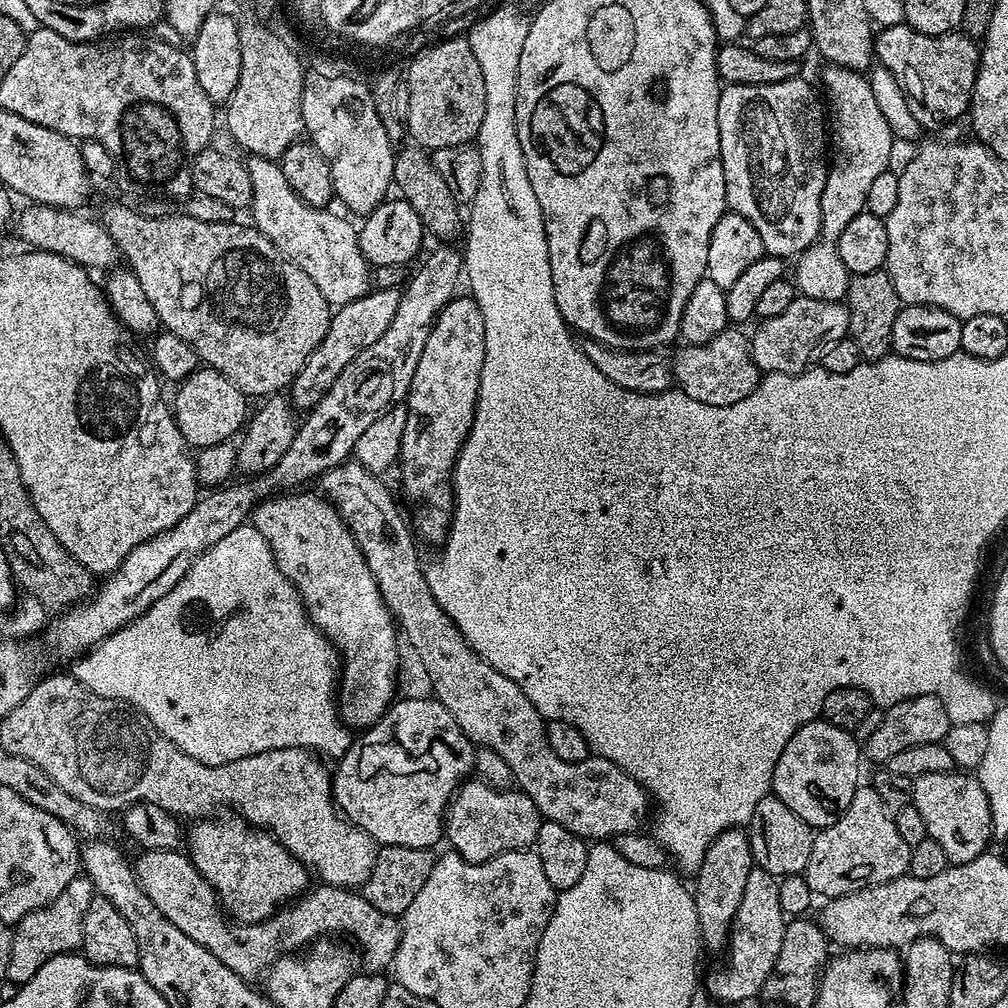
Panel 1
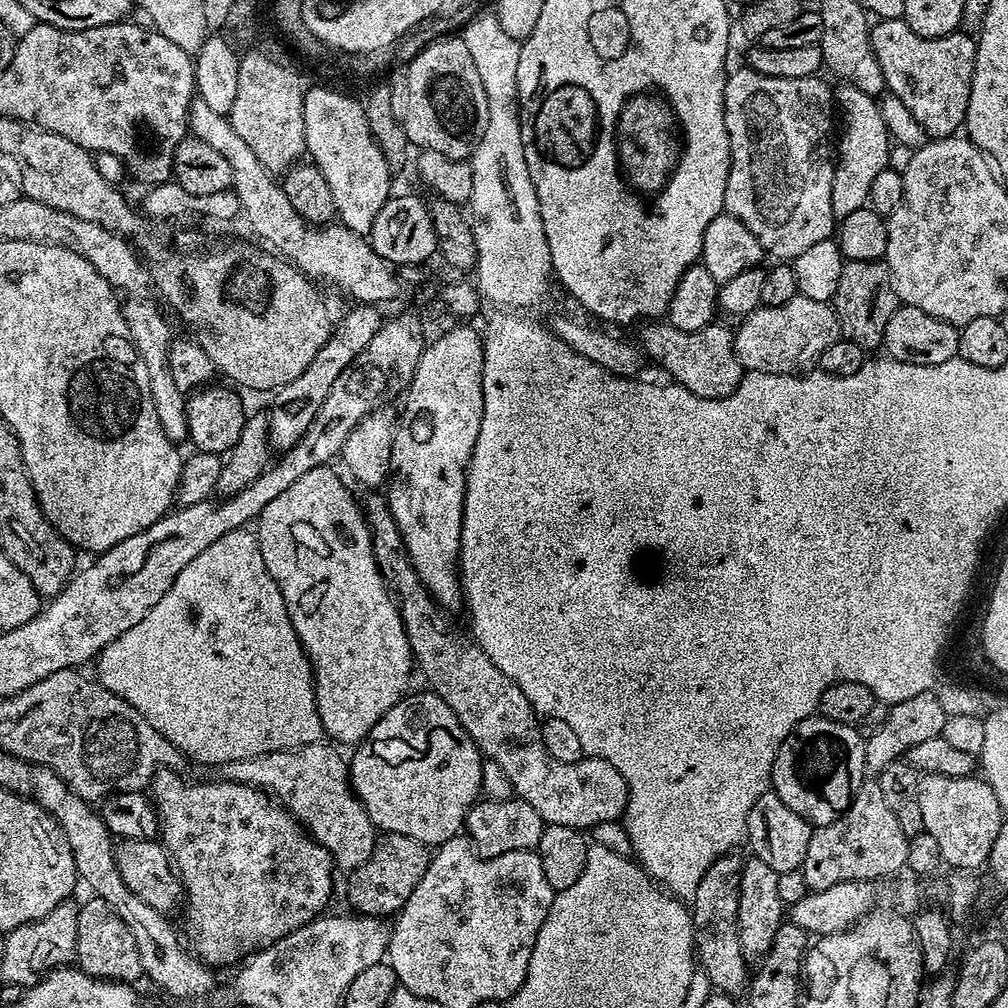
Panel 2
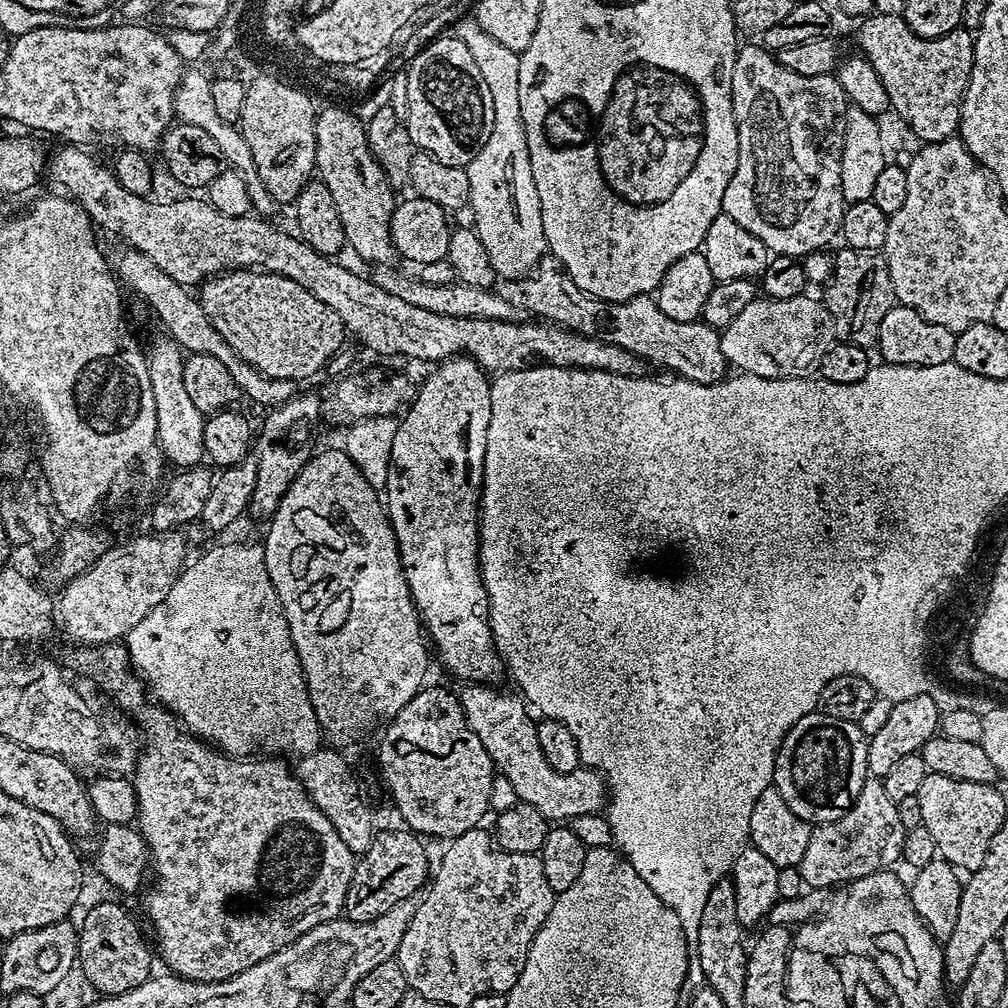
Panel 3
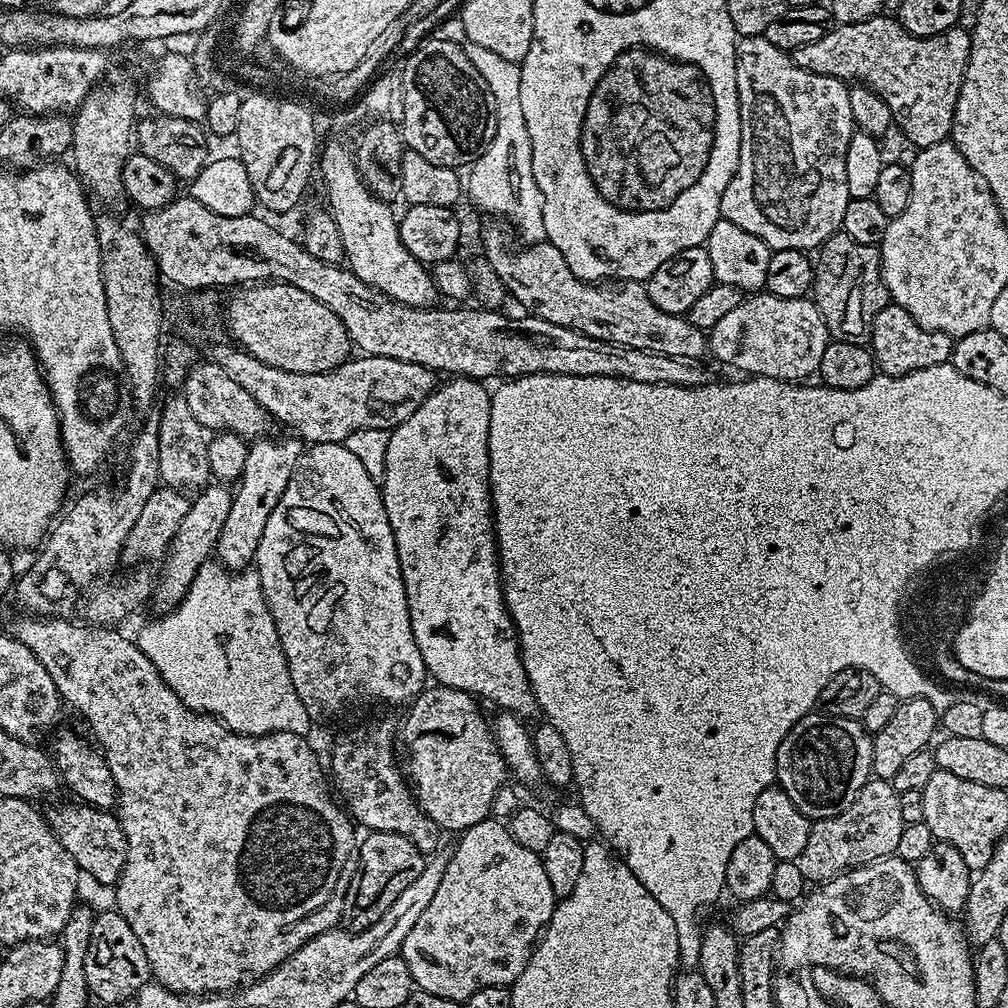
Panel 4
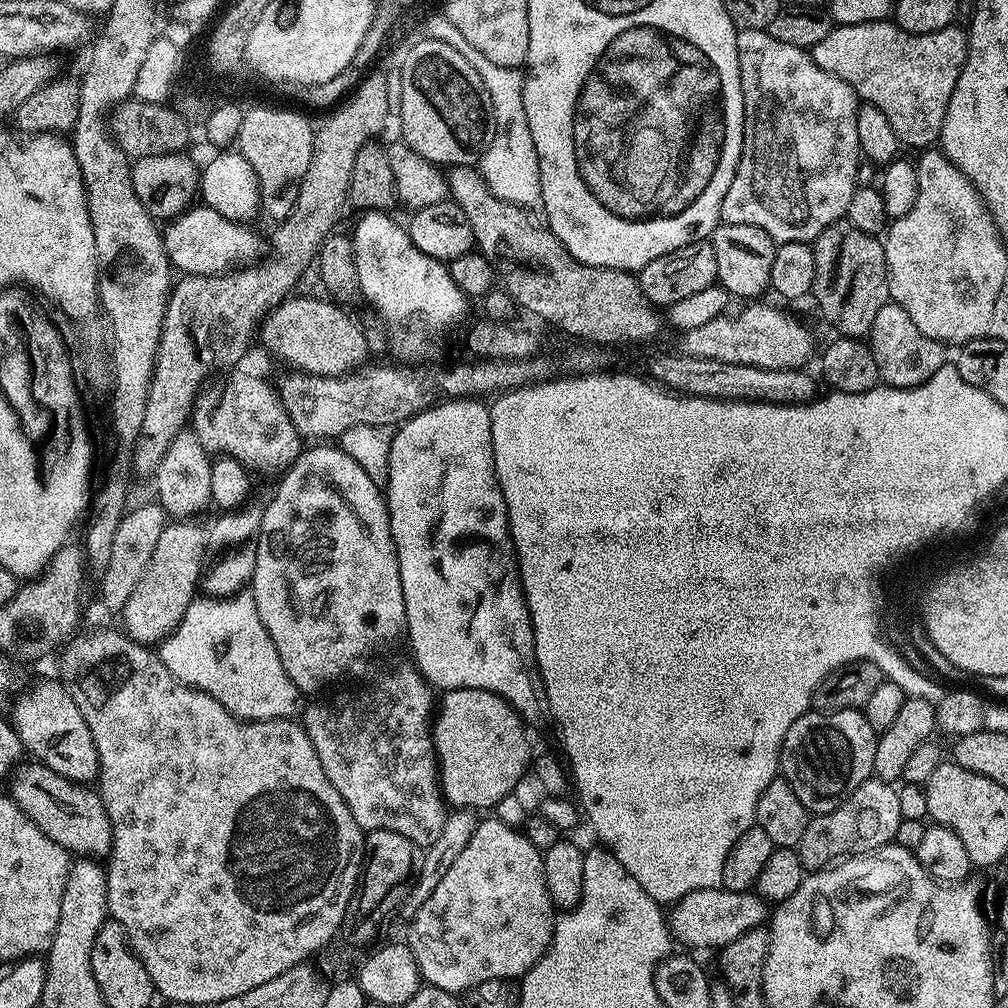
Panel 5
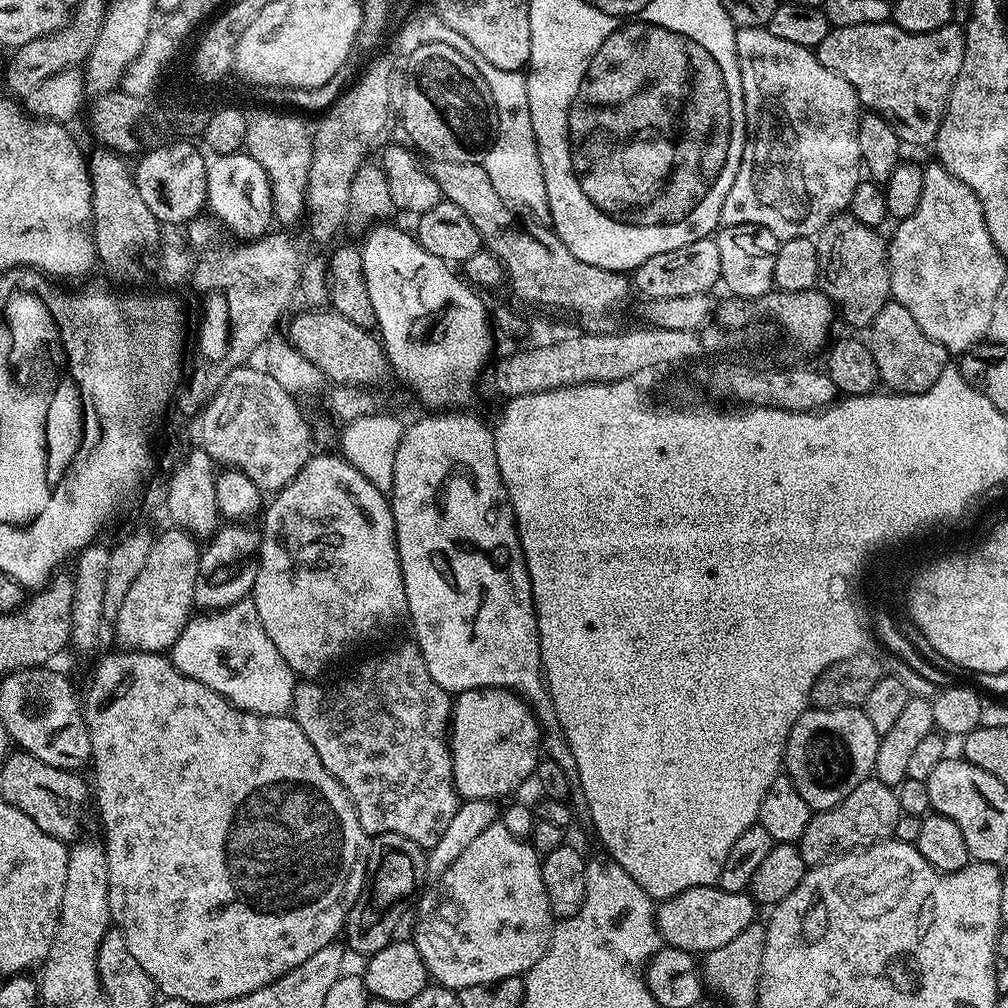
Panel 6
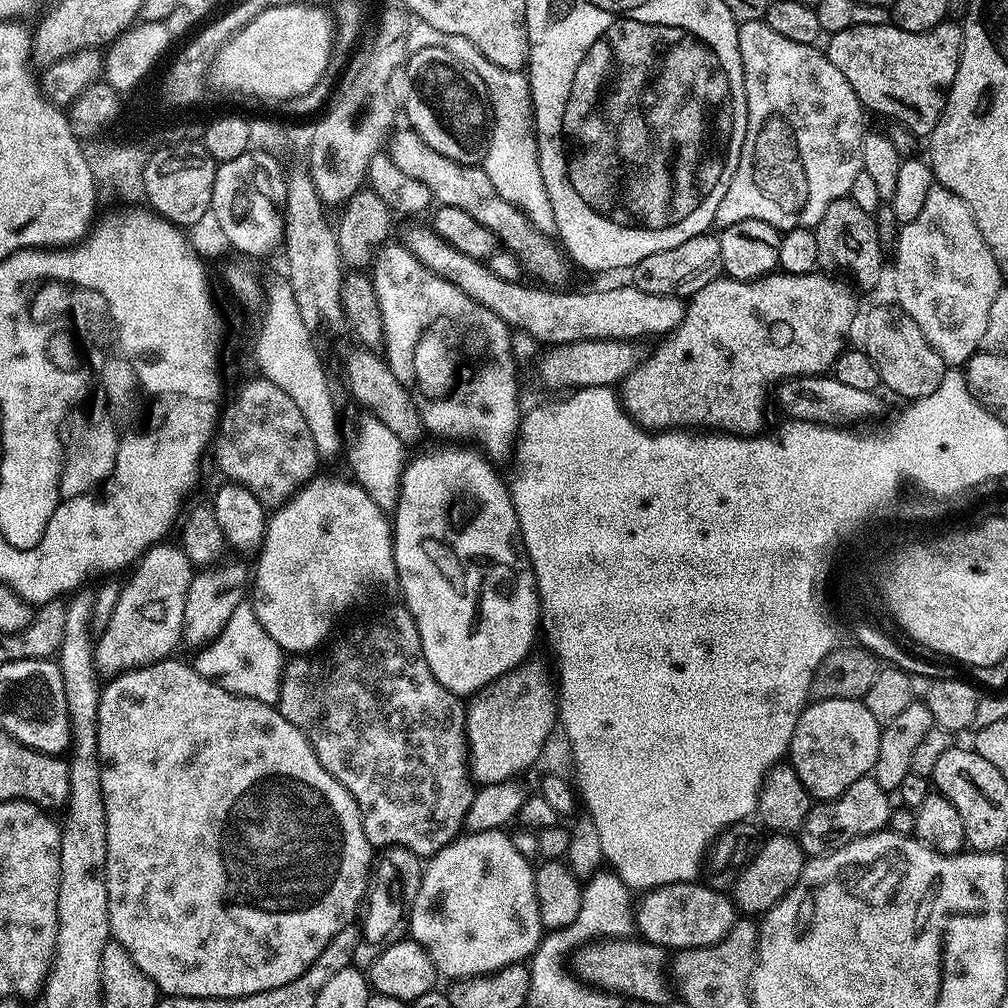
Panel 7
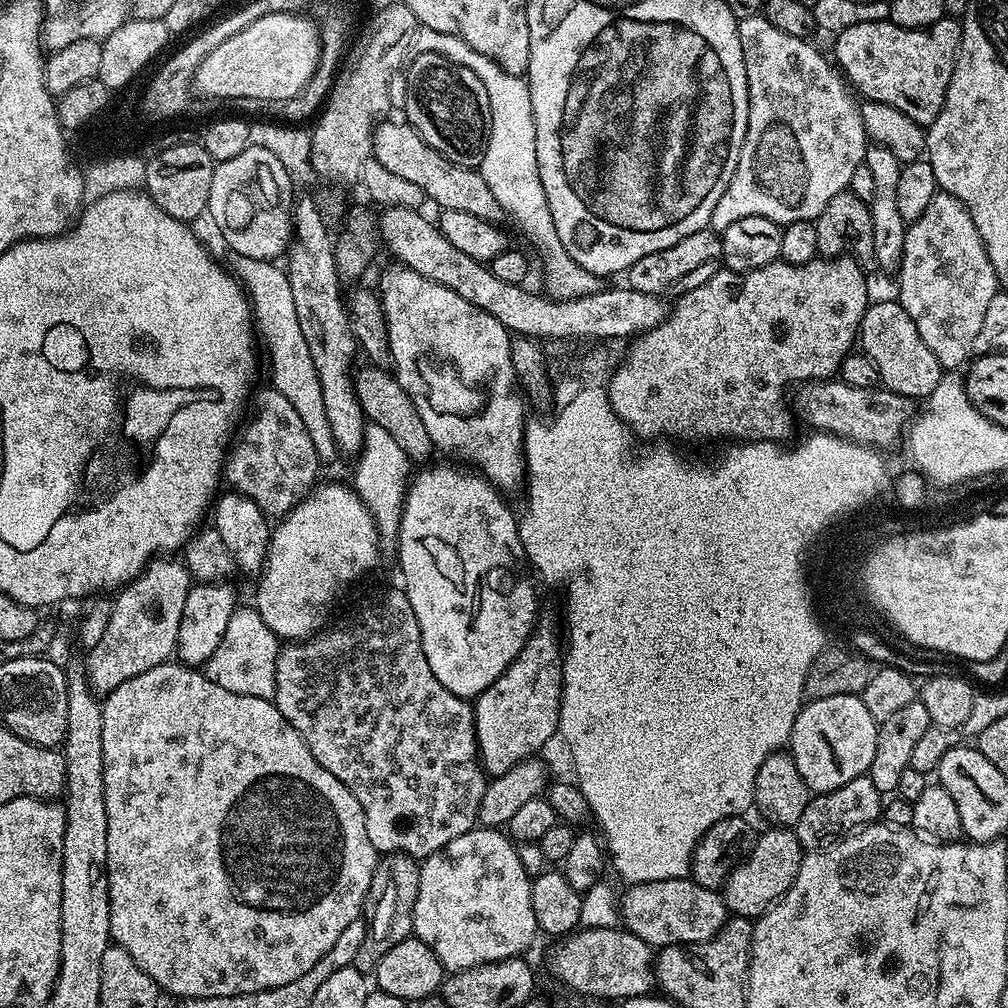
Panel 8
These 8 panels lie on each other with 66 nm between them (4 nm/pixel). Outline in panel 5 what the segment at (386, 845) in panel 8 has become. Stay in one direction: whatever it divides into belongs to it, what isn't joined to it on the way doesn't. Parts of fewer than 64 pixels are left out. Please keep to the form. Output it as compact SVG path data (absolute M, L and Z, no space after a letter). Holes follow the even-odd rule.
M411 671L400 672L382 681L365 700L346 705L336 720L332 720L332 712L328 708L308 708L302 723L310 742L314 742L314 750L318 750L318 762L322 762L326 778L330 778L334 790L342 794L350 814L354 814L354 822L368 832L385 828L394 834L402 834L402 838L410 838L410 842L427 850L438 834L442 834L446 802L438 785L438 762L430 739L434 692L419 671Z

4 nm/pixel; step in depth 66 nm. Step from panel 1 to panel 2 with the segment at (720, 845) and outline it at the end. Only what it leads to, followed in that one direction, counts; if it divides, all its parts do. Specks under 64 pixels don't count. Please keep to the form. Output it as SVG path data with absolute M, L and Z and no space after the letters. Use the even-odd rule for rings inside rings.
M736 854L718 858L710 866L710 870L706 870L690 901L692 933L696 943L694 956L698 961L698 968L706 972L715 991L724 992L733 998L739 997L739 992L741 995L750 983L750 960L742 950L738 922L743 869L744 860L736 857Z

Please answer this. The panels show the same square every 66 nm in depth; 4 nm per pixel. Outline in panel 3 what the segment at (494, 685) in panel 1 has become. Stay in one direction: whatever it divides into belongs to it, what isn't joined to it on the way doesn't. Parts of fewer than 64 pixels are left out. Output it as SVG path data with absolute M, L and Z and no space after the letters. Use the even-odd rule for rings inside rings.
M468 682L463 687L464 689L459 689L458 695L466 722L470 730L478 734L482 746L486 746L486 752L490 754L495 771L508 778L514 786L519 803L534 806L534 810L538 810L538 814L542 814L549 822L571 822L578 818L578 814L594 814L605 807L609 797L608 786L604 777L595 768L581 766L573 772L559 772L554 770L554 766L550 766L550 762L546 762L546 754L542 754L542 746L538 746L537 721L532 720L533 713L529 705L515 691L503 692L502 689L496 688L500 686L493 686L488 682Z

